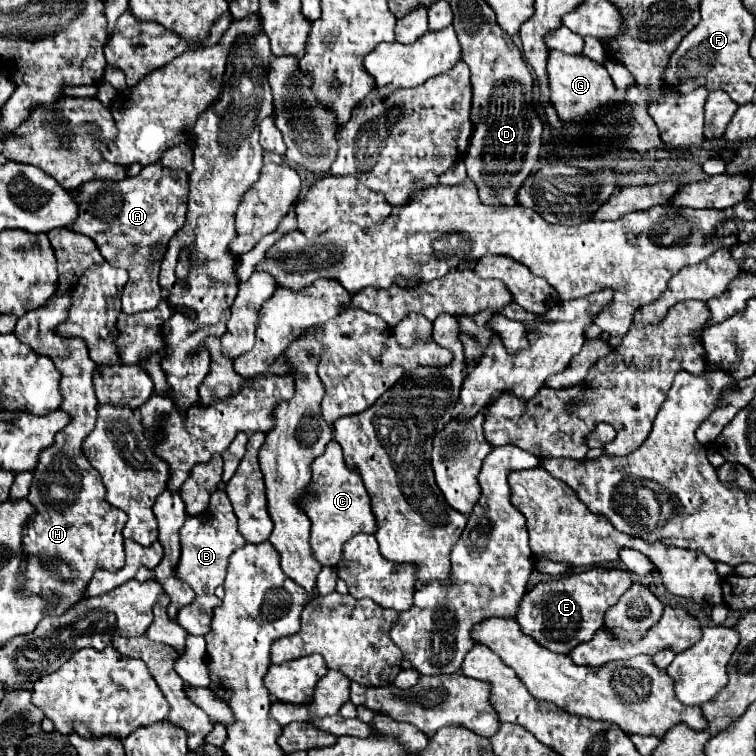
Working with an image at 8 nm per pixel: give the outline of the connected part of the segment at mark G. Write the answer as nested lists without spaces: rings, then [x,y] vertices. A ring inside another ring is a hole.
[[[548,50],[548,88],[550,104],[556,108],[560,120],[578,120],[580,116],[608,104],[616,88],[606,68],[584,54],[564,54],[560,50]]]

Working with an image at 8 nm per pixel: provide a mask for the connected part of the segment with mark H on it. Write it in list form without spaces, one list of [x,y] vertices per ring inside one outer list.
[[[70,292],[68,296],[54,296],[50,300],[50,306],[36,308],[36,312],[26,312],[22,318],[18,318],[14,334],[20,342],[28,344],[36,354],[44,354],[52,358],[56,368],[62,374],[60,380],[60,392],[62,392],[62,406],[60,410],[70,414],[70,422],[56,434],[54,444],[46,448],[40,454],[38,466],[34,468],[34,478],[30,486],[30,494],[26,500],[34,506],[34,516],[26,522],[24,532],[22,532],[22,546],[24,546],[24,560],[20,564],[20,576],[26,578],[22,586],[18,588],[20,596],[42,596],[48,602],[48,608],[44,610],[46,616],[56,616],[64,614],[68,608],[78,604],[84,596],[84,590],[88,588],[88,582],[96,570],[108,570],[108,572],[118,572],[124,566],[124,536],[122,528],[126,522],[126,514],[112,504],[106,502],[106,488],[102,484],[100,472],[92,468],[92,464],[86,460],[82,452],[82,442],[92,432],[96,424],[96,394],[92,388],[92,374],[96,364],[88,360],[88,348],[84,348],[84,340],[64,340],[56,336],[56,326],[66,320],[68,316],[68,306],[72,298]]]

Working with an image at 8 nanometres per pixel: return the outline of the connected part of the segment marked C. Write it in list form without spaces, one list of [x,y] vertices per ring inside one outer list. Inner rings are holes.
[[[334,440],[328,444],[326,452],[322,456],[316,456],[312,462],[312,480],[308,486],[308,492],[298,502],[300,510],[310,518],[312,522],[312,534],[310,544],[314,550],[316,560],[322,566],[334,568],[340,562],[342,546],[348,542],[354,534],[376,532],[376,518],[370,512],[370,496],[356,472],[348,470],[342,458],[342,448]]]

